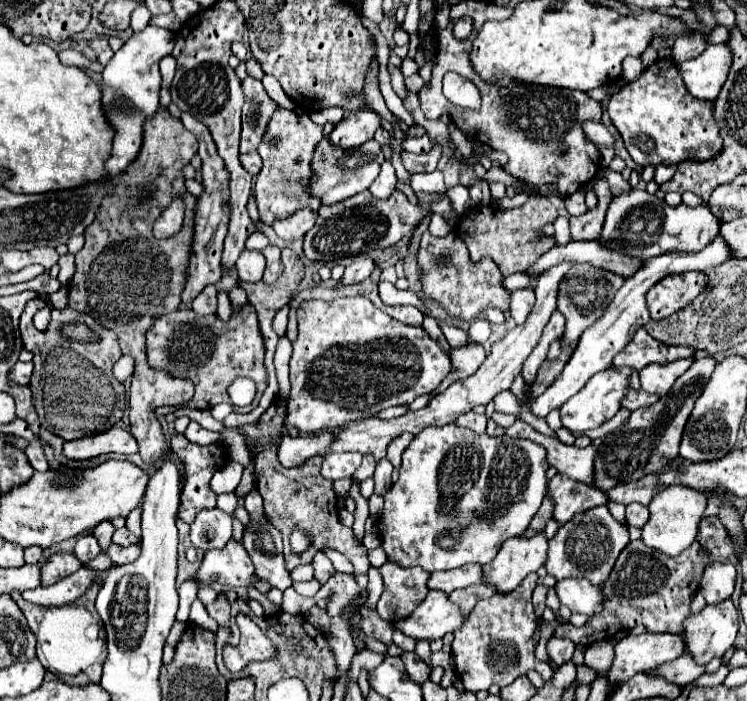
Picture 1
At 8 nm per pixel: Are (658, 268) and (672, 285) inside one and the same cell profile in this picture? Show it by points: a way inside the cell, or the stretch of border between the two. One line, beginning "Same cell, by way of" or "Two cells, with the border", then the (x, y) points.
Two cells, with the border (650, 319), (649, 309), (646, 305), (646, 295), (657, 282), (675, 274), (704, 271)

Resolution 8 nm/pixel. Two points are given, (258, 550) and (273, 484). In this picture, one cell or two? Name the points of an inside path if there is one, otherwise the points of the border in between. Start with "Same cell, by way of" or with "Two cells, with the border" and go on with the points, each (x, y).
Two cells, with the border (256, 489), (263, 497), (264, 513), (267, 520), (282, 534), (284, 560), (287, 570), (290, 571)

